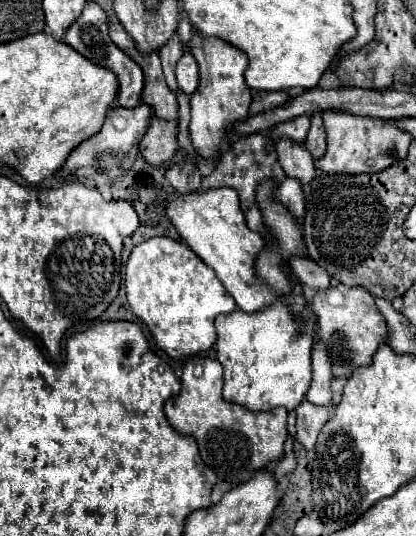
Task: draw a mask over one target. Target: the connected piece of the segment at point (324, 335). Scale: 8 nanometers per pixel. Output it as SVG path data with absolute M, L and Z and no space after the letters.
M339 283L329 287L329 295L327 291L317 291L311 309L319 317L319 339L327 347L335 379L349 379L359 367L369 367L379 345L389 343L385 317L379 313L375 297L365 287L345 287Z

